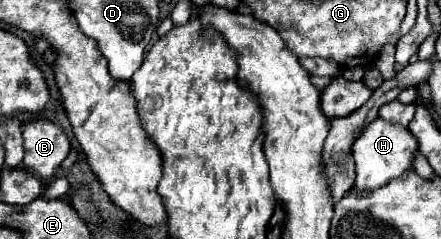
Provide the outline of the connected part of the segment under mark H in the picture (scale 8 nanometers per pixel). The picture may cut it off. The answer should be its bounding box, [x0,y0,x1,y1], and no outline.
[352,117,418,191]

